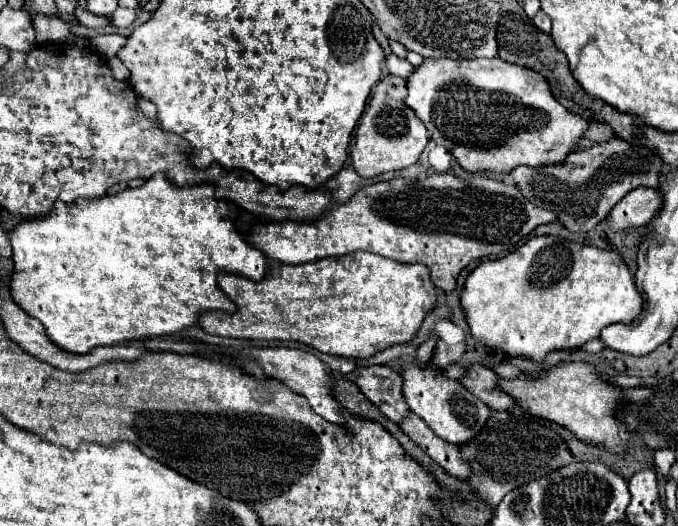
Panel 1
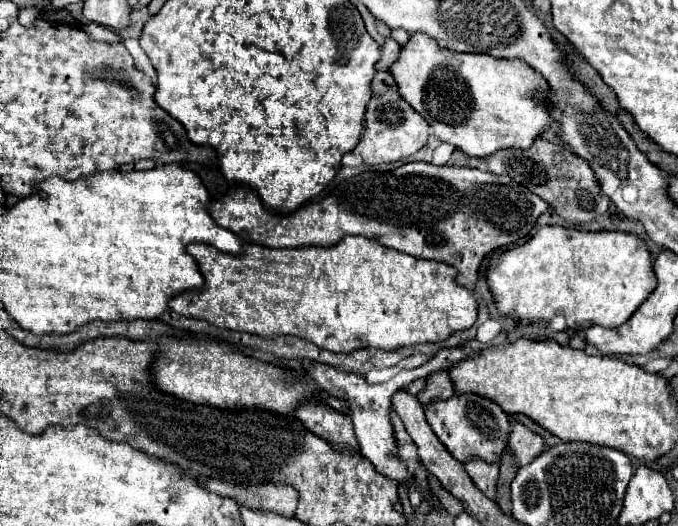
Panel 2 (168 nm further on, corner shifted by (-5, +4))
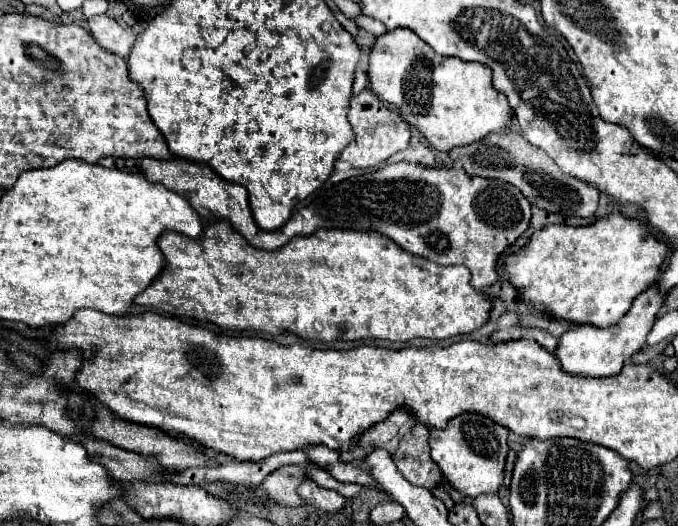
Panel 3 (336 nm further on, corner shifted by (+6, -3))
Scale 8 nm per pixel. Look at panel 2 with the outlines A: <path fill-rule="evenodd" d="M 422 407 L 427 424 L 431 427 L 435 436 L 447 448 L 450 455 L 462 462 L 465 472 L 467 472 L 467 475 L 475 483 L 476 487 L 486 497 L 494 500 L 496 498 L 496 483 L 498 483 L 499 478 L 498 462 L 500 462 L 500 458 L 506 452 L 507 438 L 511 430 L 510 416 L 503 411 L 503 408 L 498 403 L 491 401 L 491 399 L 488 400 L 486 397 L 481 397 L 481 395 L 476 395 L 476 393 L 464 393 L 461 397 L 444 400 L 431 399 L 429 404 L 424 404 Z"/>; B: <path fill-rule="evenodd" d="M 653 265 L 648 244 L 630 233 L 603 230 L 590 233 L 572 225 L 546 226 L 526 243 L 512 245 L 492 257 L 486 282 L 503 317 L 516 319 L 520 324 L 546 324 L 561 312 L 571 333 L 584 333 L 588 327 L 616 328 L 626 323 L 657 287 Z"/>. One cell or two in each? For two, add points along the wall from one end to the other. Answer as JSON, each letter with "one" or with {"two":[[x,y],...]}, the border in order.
{"A":{"two":[[461,461],[474,455],[489,462],[497,462]]},"B":"one"}

